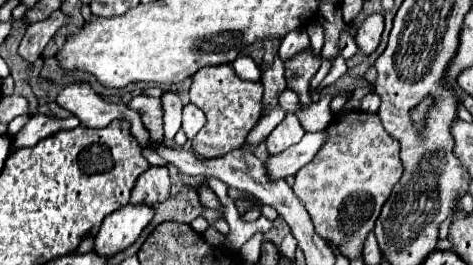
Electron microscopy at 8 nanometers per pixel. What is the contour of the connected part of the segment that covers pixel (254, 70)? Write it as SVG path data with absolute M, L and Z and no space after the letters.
M239 55L233 63L233 69L237 73L239 79L245 79L245 81L261 81L261 69L255 65L255 61L247 55Z

